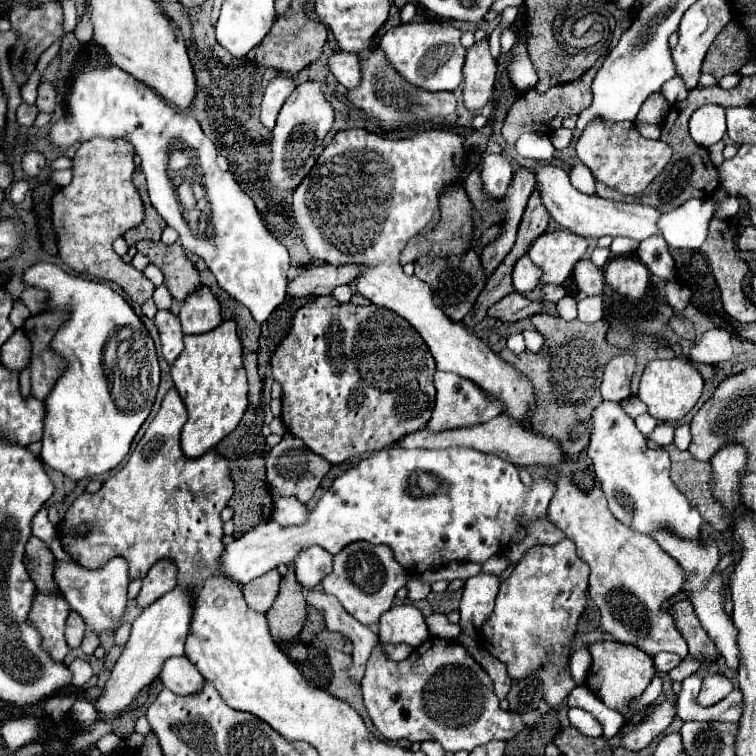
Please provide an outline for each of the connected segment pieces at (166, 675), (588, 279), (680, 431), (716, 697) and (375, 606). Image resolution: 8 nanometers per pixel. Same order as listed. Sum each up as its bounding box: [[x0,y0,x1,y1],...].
[[158,656,204,694],[574,260,604,296],[674,424,690,450],[698,674,732,706],[320,542,410,626]]

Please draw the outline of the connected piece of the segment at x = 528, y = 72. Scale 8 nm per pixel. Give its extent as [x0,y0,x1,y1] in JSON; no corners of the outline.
[508,44,538,92]

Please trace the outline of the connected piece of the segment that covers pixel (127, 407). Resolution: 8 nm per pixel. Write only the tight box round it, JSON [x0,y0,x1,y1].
[22,262,160,480]

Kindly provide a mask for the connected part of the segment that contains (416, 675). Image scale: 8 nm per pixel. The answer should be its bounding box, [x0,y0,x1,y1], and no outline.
[362,636,528,752]

